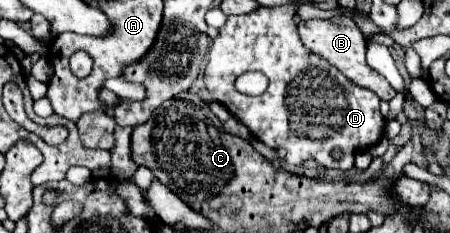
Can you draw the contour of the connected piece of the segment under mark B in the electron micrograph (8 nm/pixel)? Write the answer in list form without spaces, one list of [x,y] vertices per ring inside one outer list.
[[[334,16],[330,20],[320,20],[320,18],[306,20],[306,22],[298,24],[298,34],[300,34],[302,44],[310,52],[314,52],[314,54],[322,56],[324,60],[328,60],[334,68],[338,68],[348,80],[352,80],[360,88],[368,88],[368,90],[376,92],[378,98],[386,100],[386,102],[396,96],[396,90],[386,82],[386,78],[380,76],[376,70],[372,70],[366,64],[366,38],[360,32],[360,28],[354,24],[352,18],[348,18],[348,16]]]

